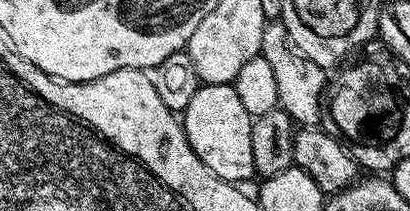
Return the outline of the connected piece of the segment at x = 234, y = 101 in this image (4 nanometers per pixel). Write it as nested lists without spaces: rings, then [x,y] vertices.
[[[231,83],[201,85],[198,93],[194,93],[190,105],[186,105],[186,109],[182,113],[184,132],[190,141],[190,149],[194,149],[194,153],[198,153],[202,165],[206,165],[206,169],[210,169],[210,173],[222,177],[228,183],[237,185],[243,184],[243,179],[253,178],[256,175],[254,148],[250,145],[253,118],[254,116],[246,109],[246,105],[242,105],[235,86]]]

